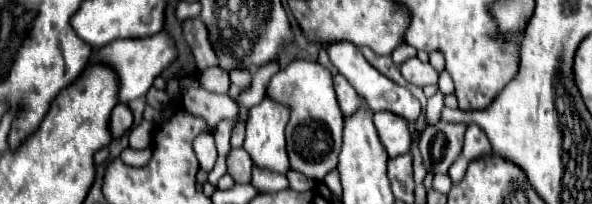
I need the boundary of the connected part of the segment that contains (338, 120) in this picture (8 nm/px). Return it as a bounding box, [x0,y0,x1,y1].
[266,60,344,182]

